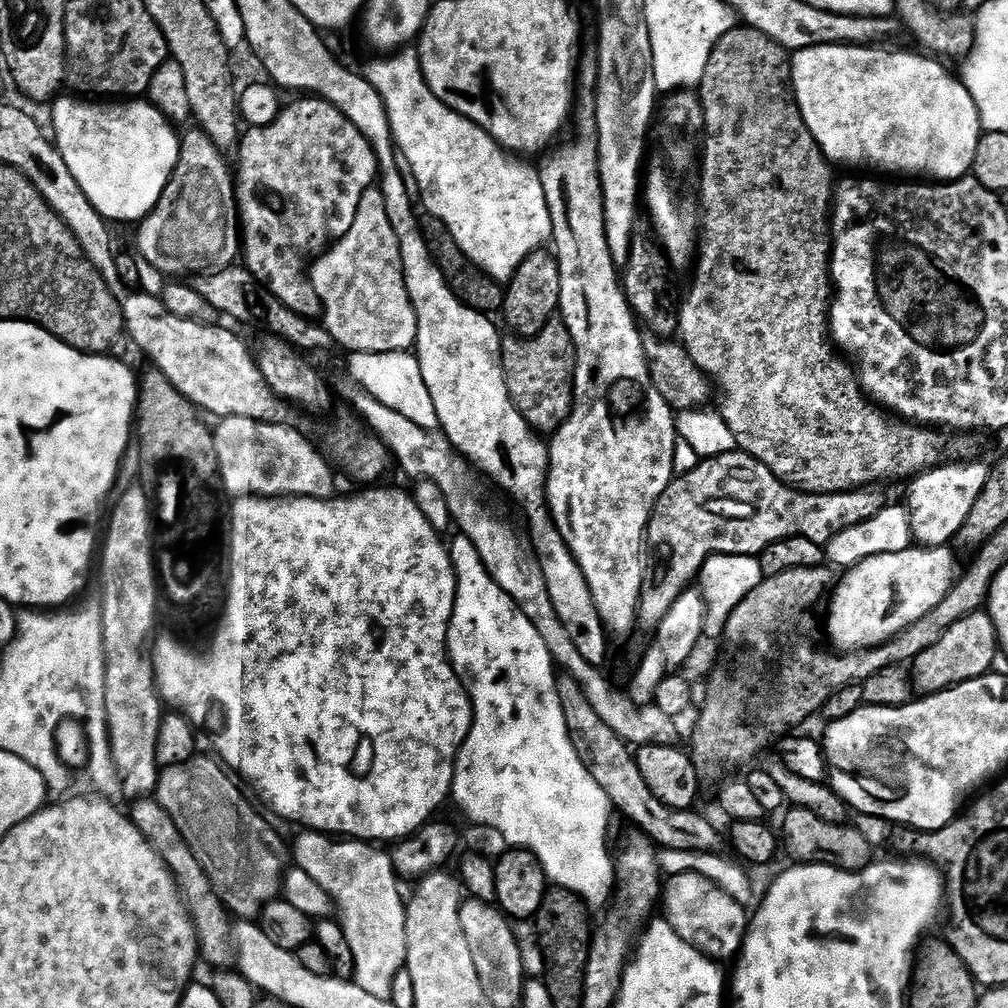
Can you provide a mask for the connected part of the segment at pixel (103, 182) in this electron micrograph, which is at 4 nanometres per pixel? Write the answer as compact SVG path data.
M60 98L51 105L51 135L70 174L82 186L82 194L86 194L105 221L145 220L172 177L180 153L177 129L144 98L123 102L72 99L76 100Z

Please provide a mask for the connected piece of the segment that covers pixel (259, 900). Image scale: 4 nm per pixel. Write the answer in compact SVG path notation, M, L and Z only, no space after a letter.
M200 759L163 769L154 796L174 818L174 826L182 830L182 838L186 838L194 858L202 862L202 870L206 870L229 913L248 922L281 895L286 840L284 844L283 838L248 805L240 793L241 785L215 759Z

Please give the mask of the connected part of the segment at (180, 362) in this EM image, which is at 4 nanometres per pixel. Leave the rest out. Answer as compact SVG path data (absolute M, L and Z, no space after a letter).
M128 294L123 297L124 326L127 335L132 335L132 340L153 360L155 367L166 378L170 378L177 390L185 398L191 400L201 413L209 417L223 418L225 416L237 416L238 418L250 418L263 424L283 424L289 418L289 401L281 396L276 396L274 390L262 378L262 370L256 364L256 357L232 332L220 328L216 324L199 324L190 322L186 318L170 316L164 311L164 301L159 295L136 296L140 294Z

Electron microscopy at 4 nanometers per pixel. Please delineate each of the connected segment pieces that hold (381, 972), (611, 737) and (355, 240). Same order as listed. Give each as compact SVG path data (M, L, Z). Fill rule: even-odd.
M311 830L297 831L296 841L291 841L290 852L296 855L295 867L306 870L322 890L331 897L344 915L342 927L346 934L346 942L350 942L350 954L354 954L354 983L366 994L372 994L379 1000L392 999L394 978L399 972L405 971L408 962L408 943L406 942L406 900L400 897L400 888L396 885L397 873L394 871L391 859L379 852L379 847L368 842L351 838L333 838L323 832Z
M567 674L561 675L556 682L558 698L562 702L562 714L566 714L568 737L574 750L582 758L586 770L602 786L608 795L609 803L616 807L630 820L641 828L643 835L657 849L669 852L695 852L705 854L723 853L726 840L720 837L720 832L708 820L703 820L696 810L677 810L667 808L646 786L642 774L636 768L636 758L633 749L624 743L617 732L610 730L606 722L598 716L594 706L588 701L588 695L582 690L577 680Z
M373 186L362 194L360 204L354 214L354 222L342 239L335 241L319 257L310 270L312 285L320 295L322 324L332 335L333 345L345 348L345 353L353 352L406 352L415 345L418 334L418 318L406 290L406 278L402 266L402 250L390 217L386 214L386 198L379 187Z

